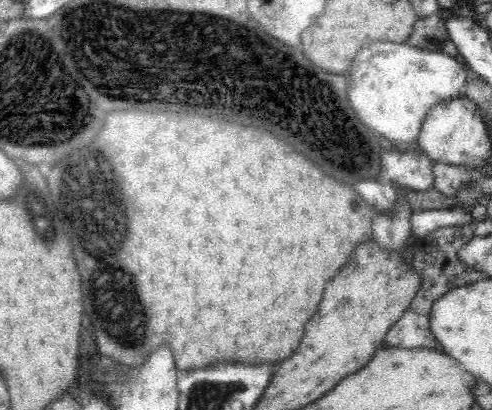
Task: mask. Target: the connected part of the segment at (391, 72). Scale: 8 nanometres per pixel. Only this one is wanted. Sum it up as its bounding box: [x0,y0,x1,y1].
[347,41,466,145]

